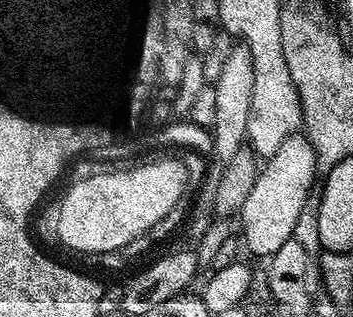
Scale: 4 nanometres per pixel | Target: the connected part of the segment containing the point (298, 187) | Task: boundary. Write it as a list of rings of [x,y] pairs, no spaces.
[[[304,134],[288,135],[267,159],[269,164],[262,166],[257,173],[254,188],[248,194],[246,203],[239,212],[241,231],[245,234],[245,243],[257,255],[270,257],[282,248],[283,243],[293,238],[295,221],[303,210],[303,205],[311,198],[309,190],[313,179],[318,178],[317,158],[313,146]]]

